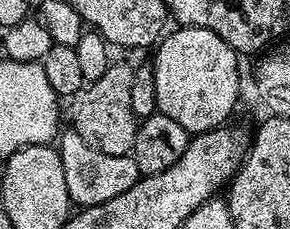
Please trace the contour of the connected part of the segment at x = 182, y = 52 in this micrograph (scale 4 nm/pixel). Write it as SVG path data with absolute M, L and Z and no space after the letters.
M184 26L173 30L154 51L157 111L169 116L169 120L177 120L191 136L215 130L224 125L235 110L235 101L239 98L240 59L221 36L205 28Z

